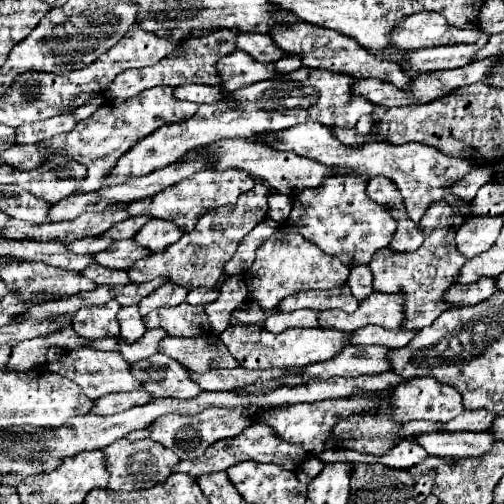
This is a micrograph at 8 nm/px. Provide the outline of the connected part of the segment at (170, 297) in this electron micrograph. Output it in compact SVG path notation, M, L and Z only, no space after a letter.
M167 282L139 302L139 312L141 312L141 316L145 316L151 310L161 308L161 306L177 306L177 304L185 302L185 298L187 298L187 290L183 286Z

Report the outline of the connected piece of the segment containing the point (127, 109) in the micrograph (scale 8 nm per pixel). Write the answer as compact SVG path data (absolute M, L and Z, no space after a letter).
M157 86L157 88L149 88L141 94L137 94L133 98L127 98L123 102L115 100L113 104L103 104L93 116L89 116L87 120L81 120L73 132L65 134L61 138L63 142L53 138L53 140L45 142L45 148L47 150L69 150L71 156L73 156L73 152L89 154L91 156L89 168L109 172L117 164L117 158L121 158L125 152L129 152L141 138L149 136L163 124L183 122L197 112L199 106L195 102L185 102L185 100L173 98L173 90L175 88L171 88L171 86Z

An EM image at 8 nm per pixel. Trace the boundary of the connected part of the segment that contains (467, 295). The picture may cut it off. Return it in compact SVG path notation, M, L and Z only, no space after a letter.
M481 278L481 282L471 282L471 284L453 284L447 294L445 300L451 302L453 306L469 306L469 304L477 304L485 298L489 298L491 294L499 292L497 286L493 286L493 282L497 282L495 278Z

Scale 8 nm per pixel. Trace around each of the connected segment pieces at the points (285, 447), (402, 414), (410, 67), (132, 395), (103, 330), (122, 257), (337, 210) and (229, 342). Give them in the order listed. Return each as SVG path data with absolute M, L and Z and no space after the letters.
M255 424L255 426L249 426L245 428L241 434L233 436L233 438L225 438L225 440L219 440L215 444L211 444L203 456L195 458L195 460L181 460L177 466L175 466L175 472L183 472L183 474L189 474L191 478L199 478L203 474L211 474L211 472L225 472L229 466L233 464L239 464L239 462L245 462L245 460L255 460L255 462L271 462L271 464L277 464L285 470L297 470L297 466L301 466L301 462L305 460L307 452L299 446L293 446L289 442L283 442L279 436L273 434L273 430L265 424Z
M411 378L407 384L399 384L393 390L393 414L397 422L409 422L409 420L433 420L433 422L449 422L457 414L463 412L461 394L453 386L439 384L435 378Z
M481 32L475 44L457 44L457 46L439 46L433 50L417 50L409 56L407 62L401 64L405 72L423 74L423 72L437 72L447 68L459 68L473 62L473 56L481 46L489 40L489 34Z
M133 390L125 394L105 394L93 402L93 414L117 414L121 410L143 406L153 400L151 394L145 394L145 390Z
M107 302L105 306L89 306L85 310L77 310L73 318L73 330L83 338L105 338L105 336L119 336L119 312L117 302Z
M127 238L127 240L117 240L107 250L95 254L95 262L101 266L107 266L107 268L129 270L129 266L133 266L133 262L147 258L147 256L149 256L149 250L141 250L141 246L137 246L137 242L133 242L133 238Z
M335 175L319 188L303 190L293 198L293 210L283 224L283 230L303 234L305 240L317 244L323 252L337 256L343 264L369 264L377 250L389 246L397 222L385 206L377 206L377 202L367 196L366 188L367 182L358 177Z
M229 324L219 338L229 348L231 356L245 368L299 368L335 358L349 344L349 334L353 332L329 328L289 328L281 334L273 334L261 326Z

